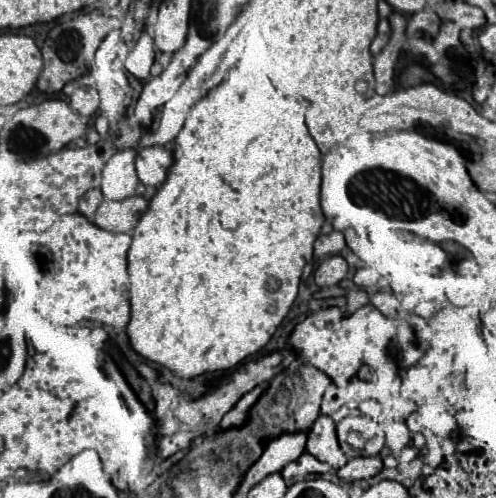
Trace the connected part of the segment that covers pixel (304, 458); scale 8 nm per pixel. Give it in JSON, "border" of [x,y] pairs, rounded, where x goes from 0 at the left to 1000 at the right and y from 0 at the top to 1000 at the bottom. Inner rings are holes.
{"border":[[[613,910],[605,914],[597,926],[581,930],[573,942],[569,942],[569,958],[573,962],[589,962],[589,958],[601,958],[601,954],[645,954],[645,950],[657,950],[661,934],[641,926],[637,918],[629,918],[625,910]]]}

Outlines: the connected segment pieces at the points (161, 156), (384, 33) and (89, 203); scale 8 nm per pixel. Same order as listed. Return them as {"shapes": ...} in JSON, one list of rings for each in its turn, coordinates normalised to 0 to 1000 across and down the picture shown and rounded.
{"shapes":[[[[290,295],[278,303],[274,315],[274,343],[278,343],[278,359],[290,371],[306,371],[306,376],[323,376],[335,363],[335,343],[343,339],[343,331],[351,327],[351,311],[339,295]]],[[[766,38],[766,46],[762,46],[762,66],[758,66],[758,74],[754,74],[750,90],[746,90],[750,110],[762,110],[762,106],[778,94],[782,78],[786,78],[786,46],[782,46],[782,38]]],[[[181,380],[181,384],[161,400],[161,416],[157,416],[157,424],[169,428],[173,436],[185,436],[190,424],[198,420],[198,412],[202,412],[206,404],[210,404],[206,384],[202,384],[202,380]]]]}

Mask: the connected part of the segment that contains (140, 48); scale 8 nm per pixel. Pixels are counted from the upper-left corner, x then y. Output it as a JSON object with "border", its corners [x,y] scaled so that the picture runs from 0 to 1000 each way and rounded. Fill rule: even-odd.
{"border":[[[290,62],[254,118],[254,139],[270,147],[278,159],[298,163],[306,127],[310,127],[310,90],[306,90],[306,74]]]}

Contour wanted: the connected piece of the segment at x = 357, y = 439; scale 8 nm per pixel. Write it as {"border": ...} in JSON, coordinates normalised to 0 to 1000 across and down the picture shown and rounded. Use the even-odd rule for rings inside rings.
{"border":[[[730,833],[694,837],[677,853],[677,869],[690,906],[706,922],[730,914],[762,914],[774,898],[774,869],[762,861],[762,849]]]}

